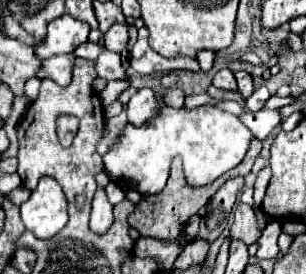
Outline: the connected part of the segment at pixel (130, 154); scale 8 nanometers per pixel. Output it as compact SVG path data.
M160 95L158 113L140 127L132 127L126 123L120 137L104 155L104 165L114 183L124 185L126 189L134 189L140 195L152 195L164 189L170 165L174 157L180 157L184 163L186 183L192 187L202 187L236 167L244 159L252 137L252 131L236 115L216 105L208 103L196 109L174 109L166 105Z

